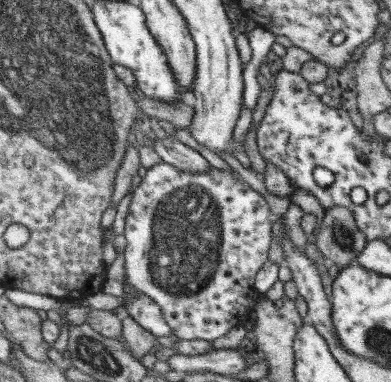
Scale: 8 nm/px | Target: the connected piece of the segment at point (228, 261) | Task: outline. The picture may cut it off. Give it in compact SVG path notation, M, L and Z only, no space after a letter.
M162 162L143 170L142 181L132 193L130 214L127 216L124 234L127 240L124 251L126 255L127 282L131 285L134 293L147 295L160 306L160 310L164 314L164 320L170 324L170 328L174 330L175 339L178 341L208 340L208 342L212 343L213 340L218 340L220 336L226 336L232 328L236 328L236 326L240 326L244 322L246 314L250 314L250 288L252 288L252 294L254 294L252 306L256 306L258 300L261 300L263 296L257 290L257 275L266 264L266 261L268 261L270 242L272 242L272 235L274 234L274 215L270 212L270 206L268 206L266 198L256 190L252 190L236 172L232 173L234 175L231 172L222 171L212 166L210 172L190 174L190 172L180 170L179 167L174 166L172 163Z

